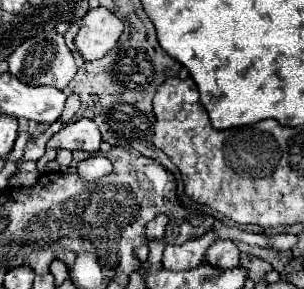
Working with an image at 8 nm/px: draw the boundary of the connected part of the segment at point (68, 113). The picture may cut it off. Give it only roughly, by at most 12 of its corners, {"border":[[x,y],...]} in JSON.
{"border":[[77,94],[68,96],[61,121],[66,124],[81,105]]}

